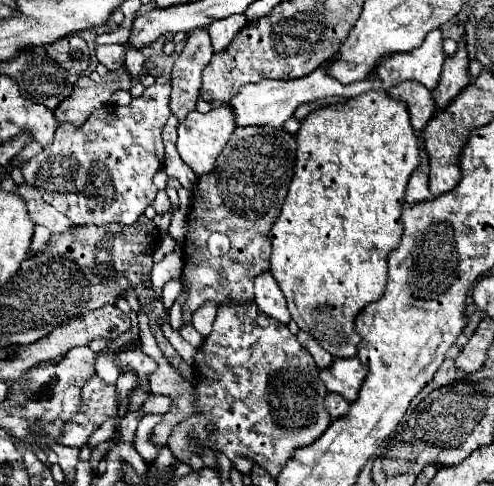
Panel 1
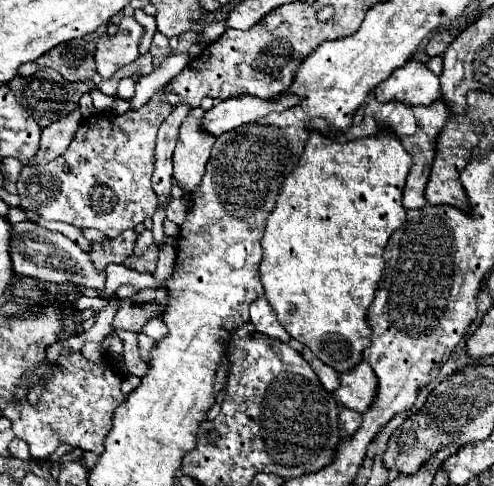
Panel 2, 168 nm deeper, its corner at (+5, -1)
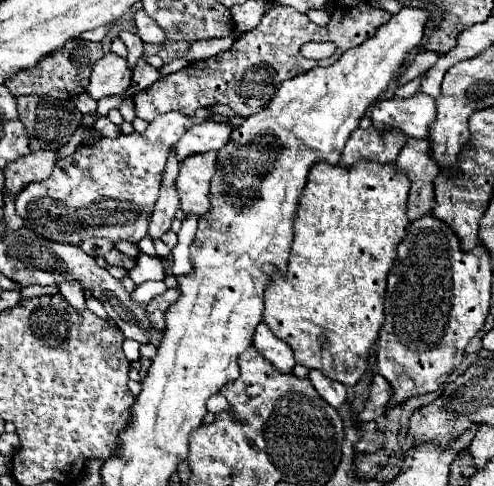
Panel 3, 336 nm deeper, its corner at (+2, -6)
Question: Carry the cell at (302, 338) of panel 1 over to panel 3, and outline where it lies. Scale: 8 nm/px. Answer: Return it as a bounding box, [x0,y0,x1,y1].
[309,371,347,409]

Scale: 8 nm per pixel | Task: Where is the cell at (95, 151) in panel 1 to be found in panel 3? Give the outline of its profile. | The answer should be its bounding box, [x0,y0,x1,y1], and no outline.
[15,111,193,245]

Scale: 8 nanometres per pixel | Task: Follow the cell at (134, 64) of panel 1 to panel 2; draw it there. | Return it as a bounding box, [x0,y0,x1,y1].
[118,76,134,100]

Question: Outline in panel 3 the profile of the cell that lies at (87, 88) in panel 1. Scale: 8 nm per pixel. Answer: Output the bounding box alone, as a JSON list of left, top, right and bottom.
[3,151,55,197]

